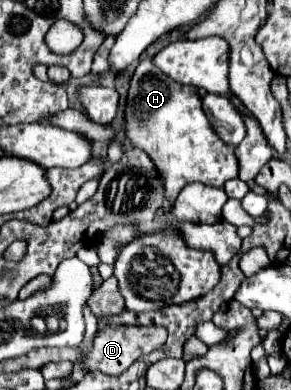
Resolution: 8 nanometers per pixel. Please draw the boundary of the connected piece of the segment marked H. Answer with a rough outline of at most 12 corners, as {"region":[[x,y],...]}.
{"region":[[150,59],[130,79],[124,135],[154,161],[166,199],[222,189],[236,149],[198,89]]}

